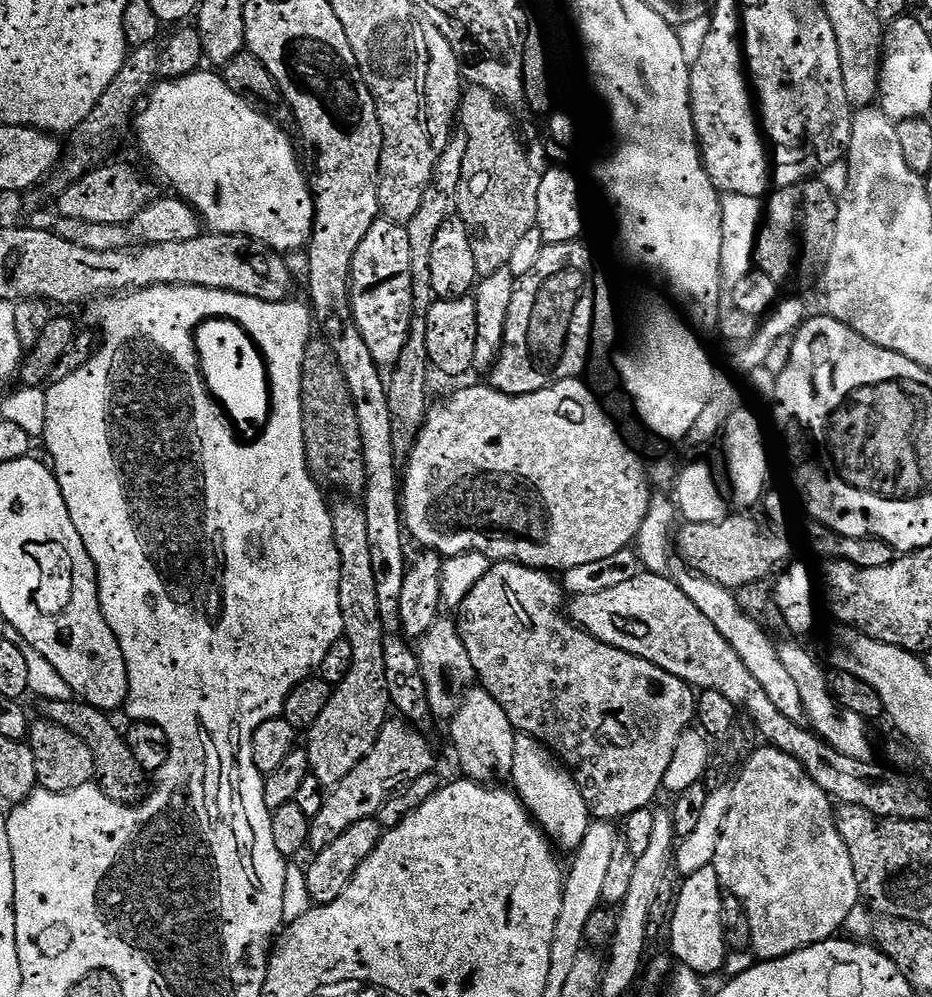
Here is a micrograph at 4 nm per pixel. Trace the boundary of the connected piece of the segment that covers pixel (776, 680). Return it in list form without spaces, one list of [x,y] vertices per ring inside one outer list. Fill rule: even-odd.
[[[688,574],[678,585],[686,598],[690,598],[690,602],[694,602],[694,606],[714,625],[718,634],[731,642],[738,658],[742,658],[746,670],[750,670],[750,674],[754,674],[754,679],[758,681],[758,686],[766,690],[766,698],[770,698],[770,702],[774,702],[774,706],[778,706],[778,710],[782,710],[786,718],[790,718],[795,724],[804,724],[806,717],[798,694],[798,685],[794,683],[794,678],[790,678],[790,670],[782,666],[777,645],[772,645],[767,634],[748,617],[749,613],[740,608],[737,597],[729,589],[695,574]]]

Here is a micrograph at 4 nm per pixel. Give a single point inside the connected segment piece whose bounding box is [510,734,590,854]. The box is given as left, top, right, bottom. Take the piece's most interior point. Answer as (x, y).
(551, 794)

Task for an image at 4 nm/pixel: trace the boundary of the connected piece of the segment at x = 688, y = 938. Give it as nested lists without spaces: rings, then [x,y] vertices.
[[[709,866],[698,870],[693,876],[683,877],[675,898],[675,907],[670,915],[672,924],[672,952],[671,955],[680,958],[679,963],[689,968],[701,977],[708,978],[711,972],[716,972],[724,964],[724,940],[726,944],[726,933],[724,930],[724,896],[720,886],[720,879],[715,868]]]

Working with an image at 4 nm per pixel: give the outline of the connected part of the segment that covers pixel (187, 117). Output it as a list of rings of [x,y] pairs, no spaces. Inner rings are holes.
[[[197,70],[191,72],[189,76],[183,76],[177,80],[161,79],[147,93],[146,99],[143,101],[142,107],[134,116],[134,132],[136,128],[136,140],[140,143],[140,152],[148,159],[150,167],[156,171],[156,176],[164,184],[169,184],[173,188],[175,195],[179,199],[185,200],[192,211],[200,217],[205,225],[208,224],[213,233],[223,234],[226,236],[249,236],[257,245],[263,246],[265,249],[271,250],[277,254],[289,254],[295,248],[303,249],[308,243],[308,237],[312,234],[312,214],[314,211],[314,201],[312,198],[312,189],[308,186],[308,178],[305,169],[302,167],[301,161],[298,159],[298,152],[292,149],[292,144],[288,141],[288,136],[284,132],[280,132],[280,128],[272,120],[267,120],[262,113],[256,108],[251,108],[244,101],[245,97],[239,92],[230,90],[230,86],[226,86],[223,75],[212,72],[204,72],[205,70]]]

